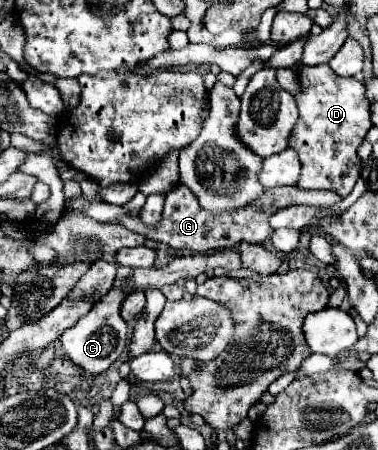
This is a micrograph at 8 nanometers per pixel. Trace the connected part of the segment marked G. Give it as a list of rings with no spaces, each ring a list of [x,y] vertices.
[[[181,185],[175,187],[173,191],[169,191],[165,195],[165,207],[161,213],[161,223],[157,227],[149,227],[147,223],[141,223],[139,217],[129,215],[123,207],[119,205],[111,205],[105,201],[89,201],[89,199],[75,199],[71,203],[67,203],[67,209],[79,209],[85,211],[89,217],[101,221],[101,223],[119,223],[131,231],[139,231],[143,235],[147,235],[149,239],[157,241],[157,243],[165,243],[173,249],[189,249],[193,253],[207,253],[207,251],[217,251],[217,249],[233,249],[237,243],[241,241],[249,241],[249,243],[263,243],[273,229],[267,223],[267,217],[277,211],[279,207],[289,207],[289,205],[323,205],[329,207],[333,203],[339,201],[339,195],[331,193],[331,191],[305,191],[299,187],[275,187],[275,189],[265,189],[257,201],[253,201],[253,205],[243,207],[241,211],[235,211],[233,215],[209,215],[209,211],[205,211],[199,203],[197,197],[193,195],[193,191],[189,191],[189,187]]]

